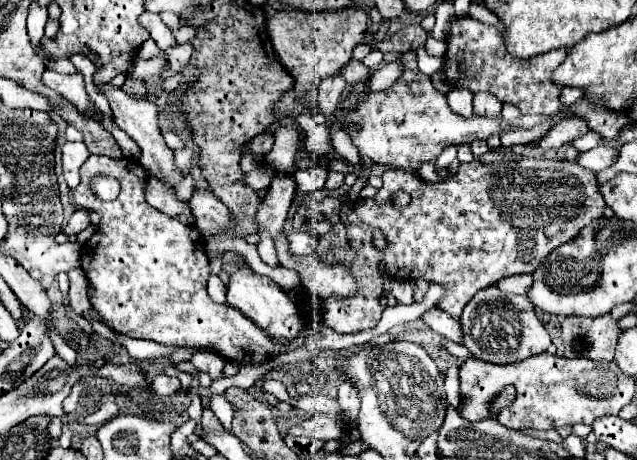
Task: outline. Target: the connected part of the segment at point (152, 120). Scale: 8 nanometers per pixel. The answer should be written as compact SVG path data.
M94 82L94 86L98 88L100 94L104 94L108 98L112 114L114 114L114 122L140 146L140 150L142 150L140 164L146 168L146 172L150 176L156 176L164 184L172 186L176 190L178 198L188 202L192 196L192 190L194 190L194 180L192 180L192 176L176 176L176 168L172 168L172 150L166 146L166 142L160 134L160 128L158 128L158 106L146 98L138 100L134 96L128 96L122 88L114 86L112 82L98 82L98 84Z

